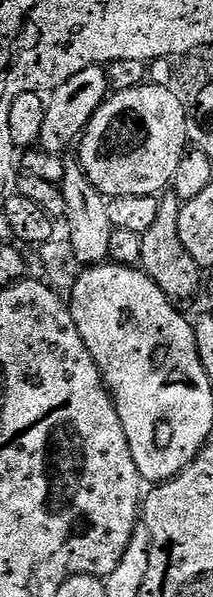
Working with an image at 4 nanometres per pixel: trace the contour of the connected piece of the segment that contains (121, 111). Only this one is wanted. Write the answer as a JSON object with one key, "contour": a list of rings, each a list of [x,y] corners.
{"contour":[[[143,83],[139,87],[131,87],[114,95],[110,94],[102,104],[100,104],[88,118],[87,128],[84,129],[79,139],[79,154],[77,160],[80,164],[80,169],[86,175],[91,183],[100,194],[108,199],[126,199],[129,197],[152,198],[162,194],[166,186],[167,188],[174,182],[177,169],[181,165],[181,161],[185,157],[189,149],[188,127],[190,125],[189,111],[185,109],[184,100],[176,91],[169,90],[165,86],[157,84]]]}

